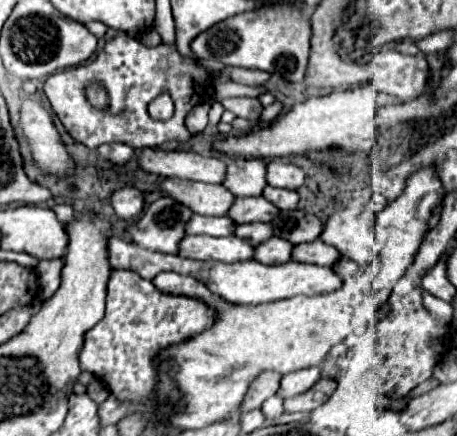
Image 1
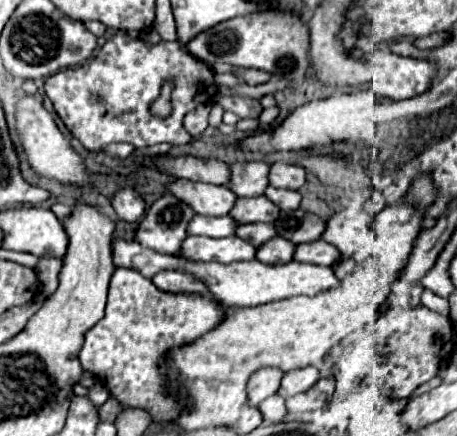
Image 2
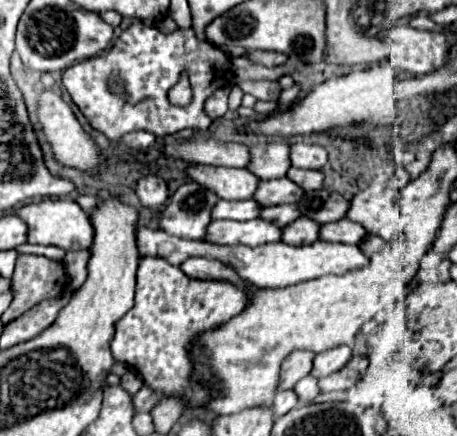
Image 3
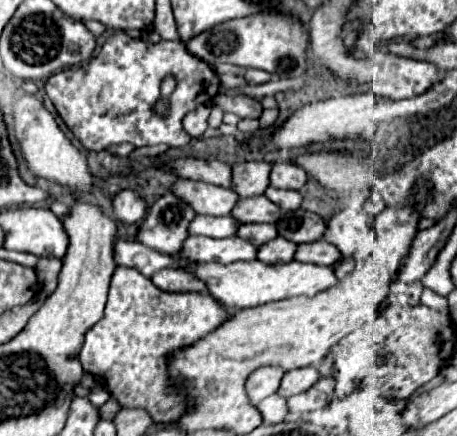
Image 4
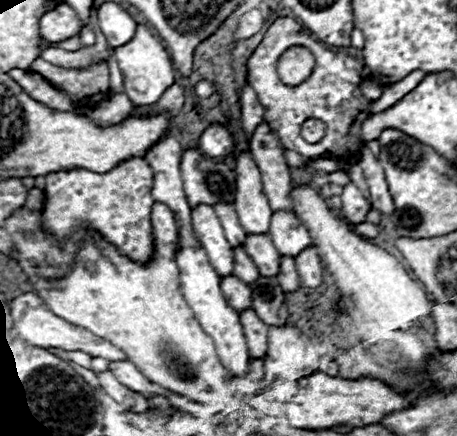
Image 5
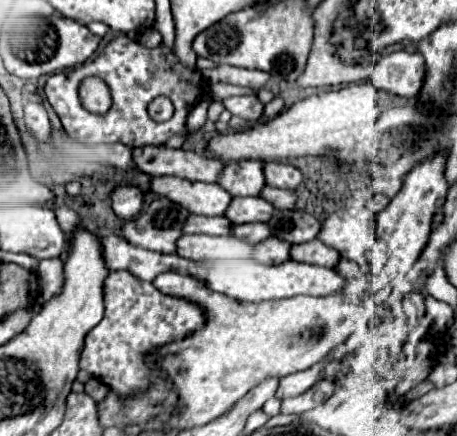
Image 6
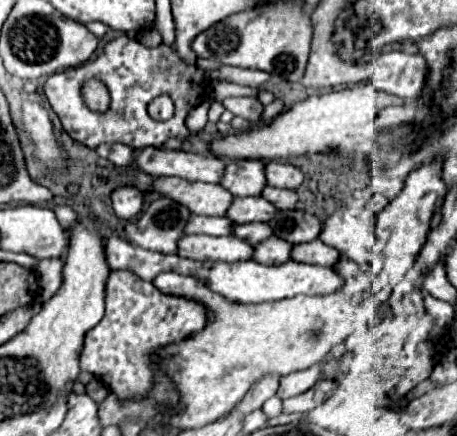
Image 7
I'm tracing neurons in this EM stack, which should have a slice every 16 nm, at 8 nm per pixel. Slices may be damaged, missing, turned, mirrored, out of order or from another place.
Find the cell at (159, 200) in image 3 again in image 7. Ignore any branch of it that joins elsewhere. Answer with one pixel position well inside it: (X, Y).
(127, 202)

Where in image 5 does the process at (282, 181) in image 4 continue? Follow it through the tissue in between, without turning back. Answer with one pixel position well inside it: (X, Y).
(308, 265)

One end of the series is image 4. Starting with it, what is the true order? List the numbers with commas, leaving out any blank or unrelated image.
4, 2, 3, 1, 7, 6, 5

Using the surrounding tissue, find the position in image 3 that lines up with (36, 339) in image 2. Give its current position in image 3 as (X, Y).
(67, 331)

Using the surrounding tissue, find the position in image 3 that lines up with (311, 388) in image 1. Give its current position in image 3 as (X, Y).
(344, 367)

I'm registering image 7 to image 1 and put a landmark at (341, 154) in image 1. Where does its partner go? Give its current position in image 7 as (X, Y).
(341, 154)

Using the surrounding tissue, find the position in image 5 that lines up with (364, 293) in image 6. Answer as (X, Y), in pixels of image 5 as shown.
(242, 395)

